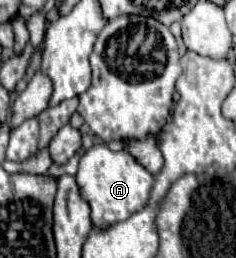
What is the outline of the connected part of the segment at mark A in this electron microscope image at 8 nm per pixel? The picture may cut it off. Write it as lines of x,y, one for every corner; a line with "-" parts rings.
104,143
92,145
80,157
80,169
76,173
76,181
82,189
82,197
90,203
92,223
96,227
108,227
118,221
128,219
132,213
140,211
150,195
154,185
154,175
144,169
126,149
110,151

